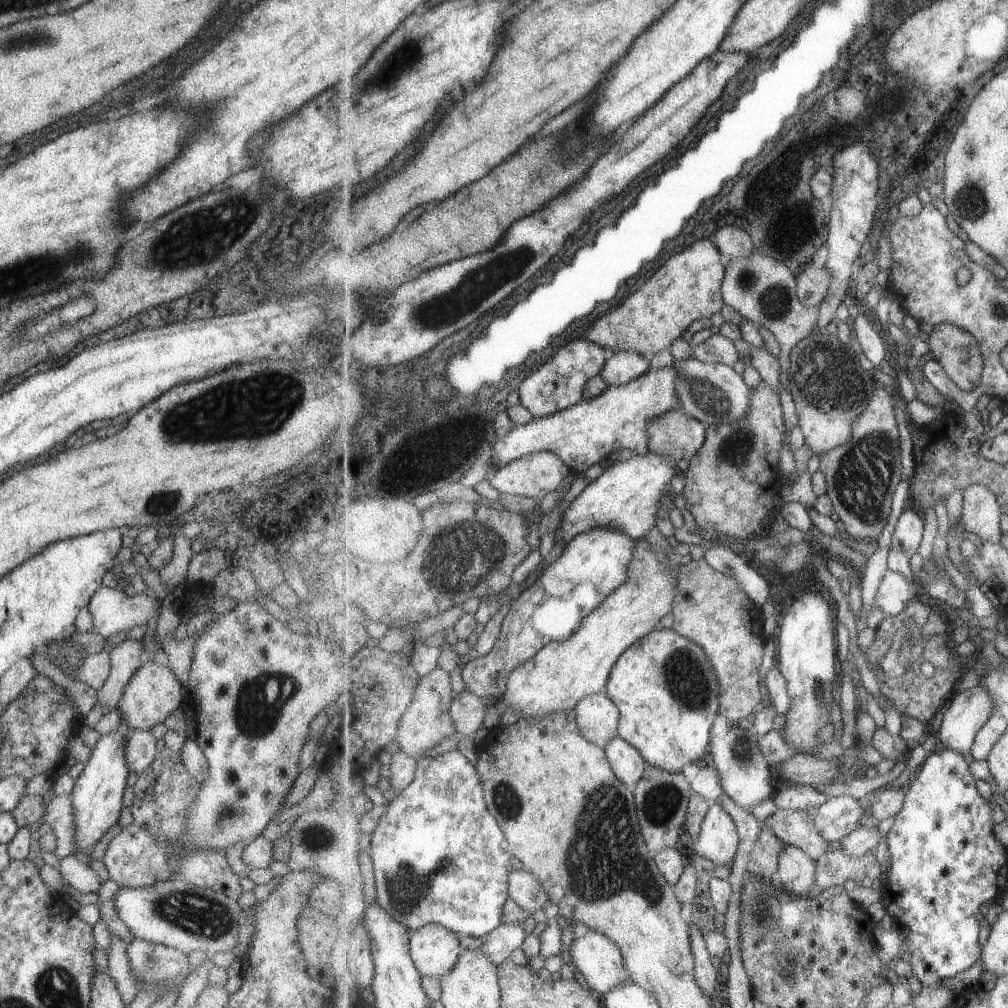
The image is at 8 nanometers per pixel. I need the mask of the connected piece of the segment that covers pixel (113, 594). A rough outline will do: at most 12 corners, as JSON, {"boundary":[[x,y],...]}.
{"boundary":[[102,586],[86,607],[104,639],[159,614],[153,593]]}

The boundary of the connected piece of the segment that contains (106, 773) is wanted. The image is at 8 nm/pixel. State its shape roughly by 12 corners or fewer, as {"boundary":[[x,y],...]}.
{"boundary":[[121,722],[99,737],[70,792],[72,851],[116,824],[128,768]]}

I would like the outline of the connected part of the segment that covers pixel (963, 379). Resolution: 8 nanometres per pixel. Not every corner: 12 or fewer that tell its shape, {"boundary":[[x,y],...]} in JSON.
{"boundary":[[943,323],[928,335],[923,361],[941,364],[964,391],[982,383],[976,336]]}

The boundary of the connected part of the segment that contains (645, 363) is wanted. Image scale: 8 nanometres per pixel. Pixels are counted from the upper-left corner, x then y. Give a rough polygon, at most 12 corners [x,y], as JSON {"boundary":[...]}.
{"boundary":[[621,349],[601,374],[614,387],[649,372],[644,354]]}

